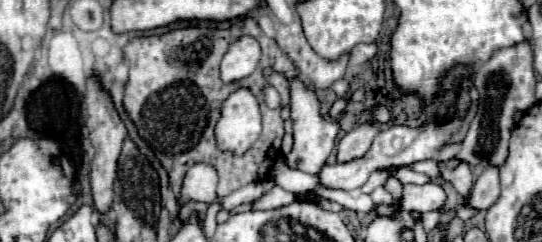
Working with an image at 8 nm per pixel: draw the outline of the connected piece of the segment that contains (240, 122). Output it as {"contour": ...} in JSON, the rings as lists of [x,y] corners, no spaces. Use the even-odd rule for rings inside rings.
{"contour":[[[241,88],[223,104],[223,114],[215,128],[217,146],[241,154],[253,146],[259,134],[261,114],[257,98],[249,90]]]}

